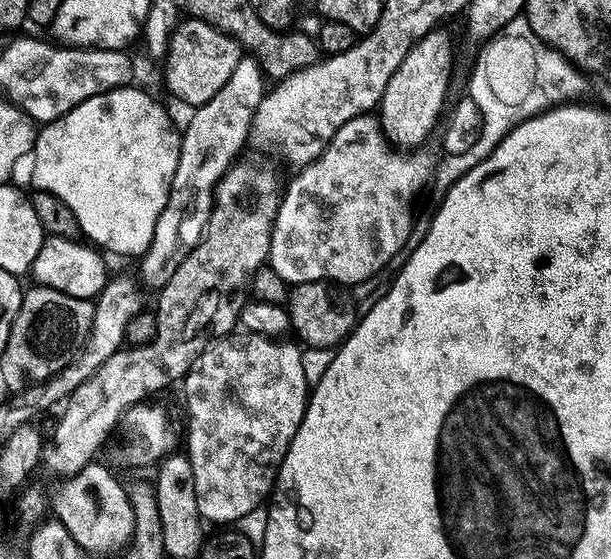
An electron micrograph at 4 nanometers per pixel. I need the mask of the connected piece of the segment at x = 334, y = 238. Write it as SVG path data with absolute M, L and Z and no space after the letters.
M370 113L358 114L353 120L349 120L333 136L333 140L327 145L326 150L308 166L302 167L299 174L282 191L279 199L279 211L275 217L275 226L271 230L271 253L269 255L269 265L275 269L277 276L281 276L288 284L297 282L326 282L336 284L340 282L343 286L354 288L360 282L366 282L376 277L375 273L402 248L407 242L407 237L411 234L411 209L415 206L415 197L423 190L423 185L430 183L433 178L433 171L436 169L436 159L431 159L425 151L415 148L412 154L406 154L406 149L396 148L389 141L378 117Z

